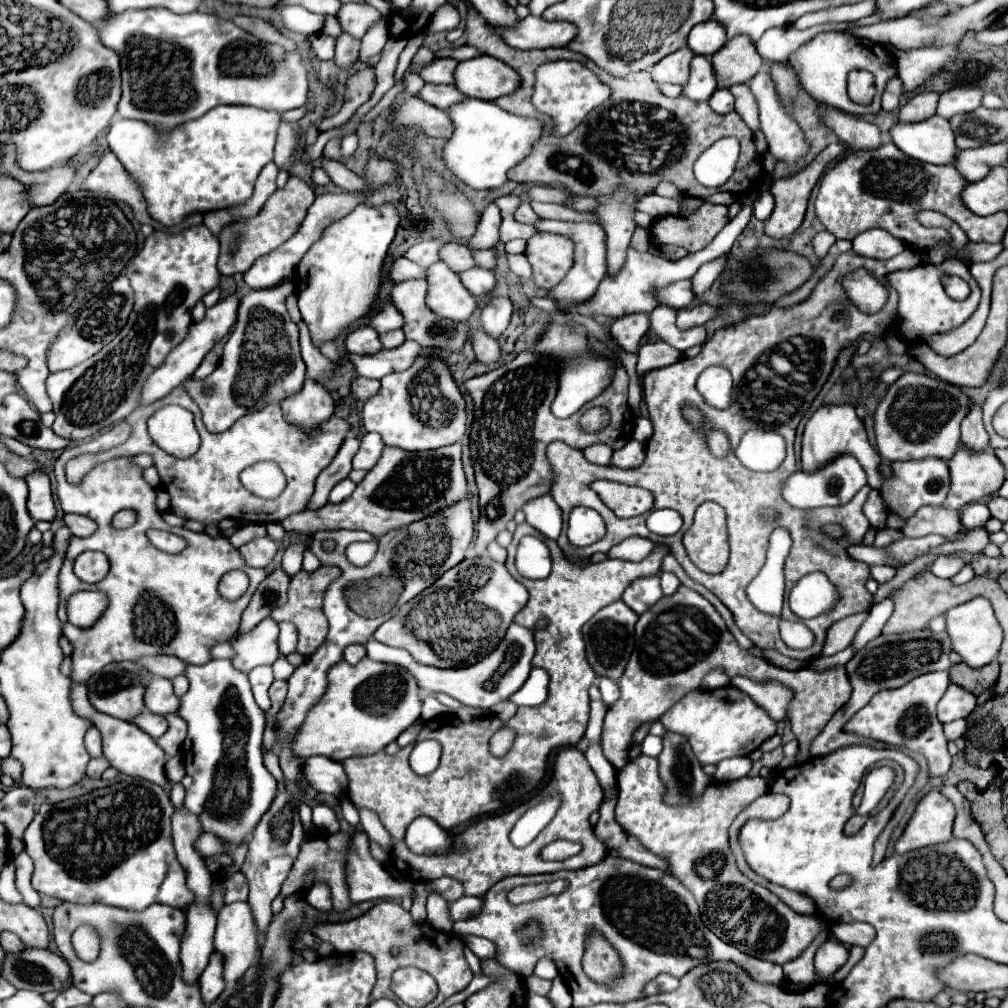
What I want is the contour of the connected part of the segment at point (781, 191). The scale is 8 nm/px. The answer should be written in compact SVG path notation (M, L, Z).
M829 144L805 170L801 170L799 174L785 178L785 180L777 180L771 186L771 196L775 198L775 210L769 216L769 220L765 222L765 234L771 238L783 238L783 236L791 236L803 222L805 218L805 210L807 210L807 200L811 196L813 186L817 184L817 180L821 178L821 174L825 172L825 168L833 162L847 156L847 148L843 144Z

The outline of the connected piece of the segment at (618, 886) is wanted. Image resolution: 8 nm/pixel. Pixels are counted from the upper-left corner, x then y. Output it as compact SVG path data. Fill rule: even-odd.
M609 856L599 864L581 868L581 870L563 870L563 872L555 872L555 874L539 874L539 876L509 876L503 878L499 884L495 884L487 898L483 896L483 910L479 916L471 918L471 920L459 920L453 926L453 932L457 936L483 936L493 940L499 946L499 956L497 962L501 962L505 968L517 972L521 978L527 978L533 974L535 964L541 958L551 958L557 964L557 970L561 974L561 978L565 980L571 996L573 996L573 1006L593 1006L599 1002L629 1002L629 1000L637 1000L643 996L643 986L645 982L653 980L659 974L673 974L677 978L681 978L683 974L687 974L693 966L703 964L705 960L731 960L741 964L751 976L757 976L757 980L765 980L765 982L773 982L773 984L781 984L783 982L783 968L767 962L767 960L759 960L753 956L745 956L743 952L739 952L737 948L725 944L723 940L719 940L703 922L701 922L701 914L699 914L699 906L693 898L693 894L669 872L665 870L657 870L657 868L649 868L649 866L641 866L633 860L625 860L625 858L617 858L617 856ZM557 878L565 878L569 882L569 888L557 896L547 896L541 900L533 900L527 904L511 904L507 900L509 890L513 890L515 886L521 884L529 884L529 882L547 882L547 880L557 880ZM527 920L545 920L545 936L541 942L537 942L535 946L523 946L517 938L517 928L521 924L525 924ZM591 934L601 934L621 956L623 962L623 974L619 974L613 982L609 984L599 984L595 980L591 980L583 968L581 968L581 958L585 954L585 944L589 940Z

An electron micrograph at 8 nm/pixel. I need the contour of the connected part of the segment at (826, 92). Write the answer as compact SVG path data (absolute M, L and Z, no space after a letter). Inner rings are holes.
M821 32L817 34L813 40L805 42L803 46L799 46L791 56L789 56L789 64L791 68L797 72L801 86L805 88L805 92L821 102L827 104L831 108L843 110L847 114L875 114L881 110L881 94L885 88L885 82L897 74L895 68L895 60L893 56L877 42L873 40L861 40L843 32ZM851 70L867 70L875 76L875 98L871 104L861 106L855 104L849 94L847 94L847 74Z

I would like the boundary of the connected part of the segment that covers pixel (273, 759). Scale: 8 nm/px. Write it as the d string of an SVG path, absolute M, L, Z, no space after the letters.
M263 746L261 750L263 750L263 764L265 764L265 768L267 768L277 780L281 780L281 778L283 778L283 772L281 772L281 768L279 768L279 758L277 758L277 754L271 752L271 750L267 750L265 746Z

